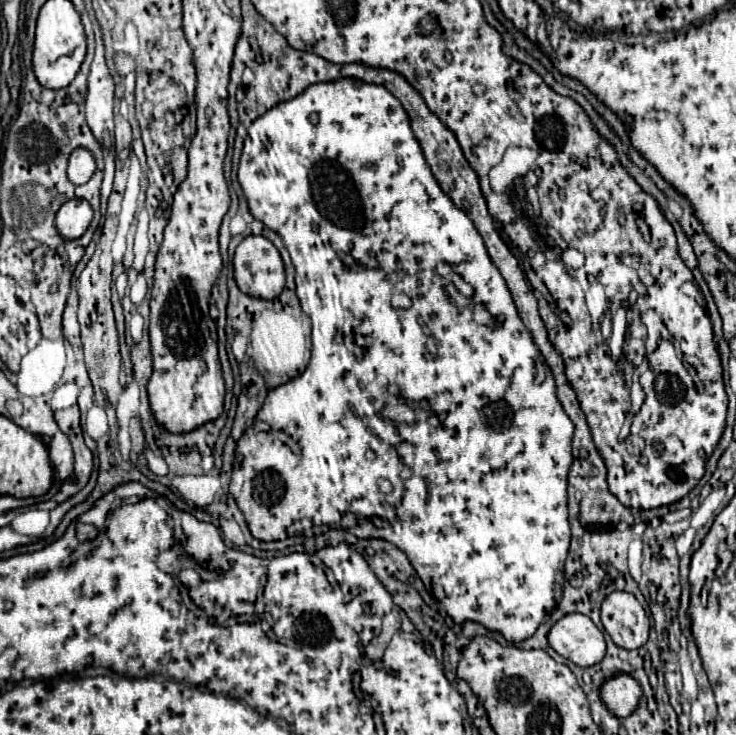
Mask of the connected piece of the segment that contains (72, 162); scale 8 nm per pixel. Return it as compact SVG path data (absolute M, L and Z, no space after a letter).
M74 150L74 154L70 154L70 160L68 160L68 180L76 186L80 184L86 184L92 174L96 170L96 162L94 162L94 156L88 152L88 150Z

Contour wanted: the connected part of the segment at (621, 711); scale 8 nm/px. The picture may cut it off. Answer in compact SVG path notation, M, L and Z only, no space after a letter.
M616 674L602 682L600 698L610 714L626 718L638 708L642 700L642 688L636 678L628 674Z

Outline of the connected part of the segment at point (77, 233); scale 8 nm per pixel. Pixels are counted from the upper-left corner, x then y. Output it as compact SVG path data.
M68 200L56 212L56 230L64 240L80 238L92 222L92 208L82 200Z

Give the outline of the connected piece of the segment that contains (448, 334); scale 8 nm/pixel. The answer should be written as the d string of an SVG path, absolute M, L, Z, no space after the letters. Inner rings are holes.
M340 78L334 82L312 84L296 98L280 102L278 106L266 110L266 114L258 116L250 124L248 136L252 144L246 144L242 150L238 182L248 200L250 214L282 236L290 252L292 264L294 264L296 294L300 306L303 311L309 311L308 315L312 324L311 358L304 374L270 390L270 394L266 396L266 402L262 404L256 416L256 420L262 420L270 426L270 432L246 430L246 434L242 434L242 438L236 444L236 460L234 460L232 480L230 480L230 494L234 496L238 508L242 510L252 536L262 542L284 540L286 536L298 536L298 534L318 536L332 528L340 528L342 518L346 514L354 514L356 524L350 526L348 530L356 538L382 538L398 546L408 556L418 576L426 584L430 582L434 596L438 598L442 608L448 612L448 616L456 624L462 624L468 620L480 622L488 630L500 632L508 642L522 642L530 638L540 626L540 622L556 608L562 596L564 560L566 560L568 546L570 546L566 490L568 490L568 470L572 466L570 444L572 444L574 424L566 416L556 396L556 384L554 384L552 372L542 360L544 356L536 348L530 332L522 324L504 278L500 276L498 268L490 262L490 256L486 254L482 236L478 234L478 230L474 230L474 224L470 222L470 218L462 210L458 210L438 186L436 178L432 176L430 166L426 164L420 142L416 140L412 132L406 110L402 108L400 100L392 96L384 86L368 84L358 78ZM440 262L448 262L456 274L460 274L462 278L466 278L466 282L474 286L476 302L480 302L492 316L498 318L498 322L502 324L500 328L488 330L476 324L472 320L472 304L462 294L456 294L456 298L452 300L448 298L450 294L446 294L446 302L430 300L430 268L434 270L434 266ZM396 292L408 294L414 300L412 308L408 310L392 308L390 298ZM369 398L378 398L378 410L384 410L384 418L374 410ZM410 402L416 402L416 404L426 402L426 406L434 410L434 416L426 412L426 406L418 404L418 408L412 408ZM396 444L418 446L418 458L414 460L420 462L420 470L412 472L412 468L402 462L402 458L396 452ZM378 478L386 478L392 484L390 494L382 494L378 490Z

